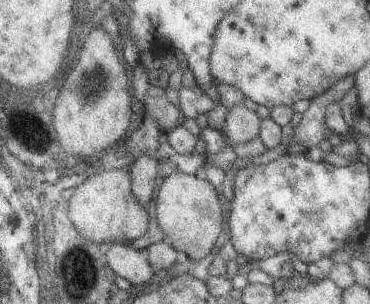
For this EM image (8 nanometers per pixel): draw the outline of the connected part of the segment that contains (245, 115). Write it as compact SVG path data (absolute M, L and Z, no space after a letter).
M242 104L236 105L227 110L221 132L230 143L243 143L258 134L260 121L254 111Z

